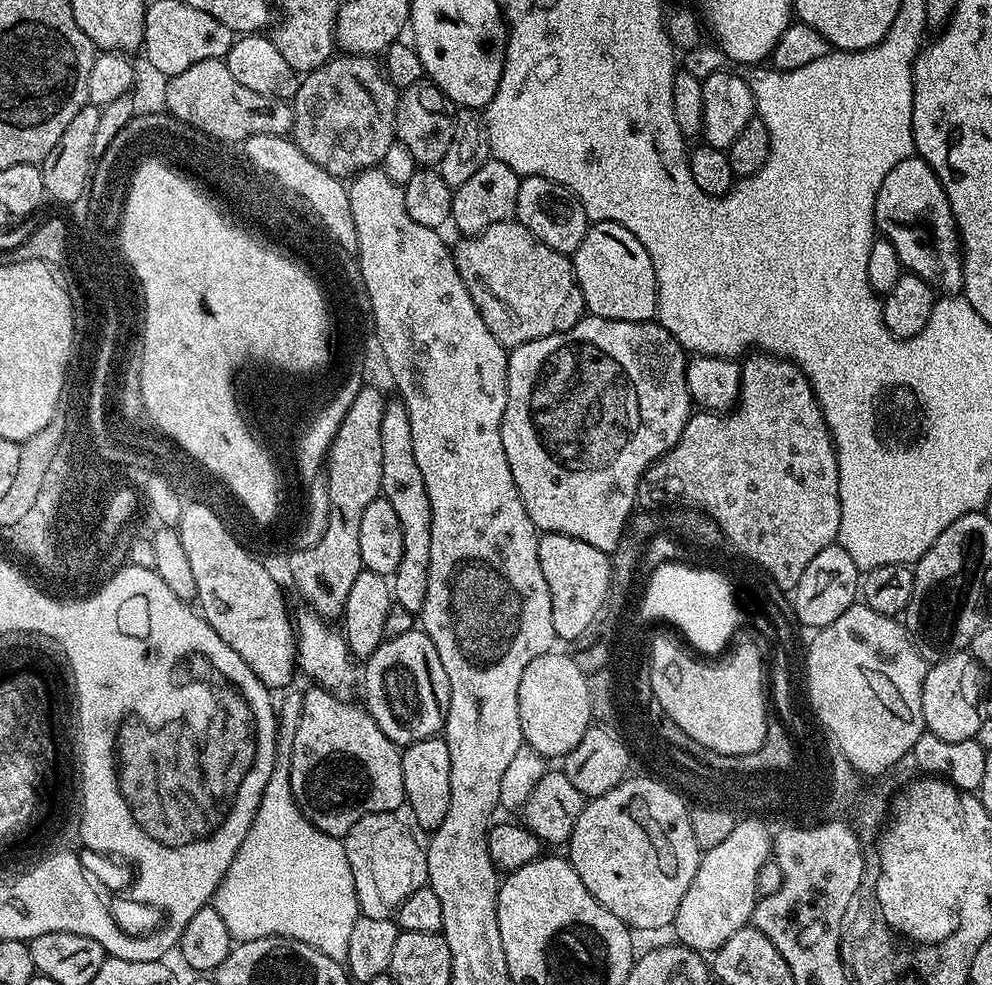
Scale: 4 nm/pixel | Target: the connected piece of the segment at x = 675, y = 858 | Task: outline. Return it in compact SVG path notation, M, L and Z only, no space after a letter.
M634 776L624 779L614 786L614 790L593 796L585 803L566 845L566 859L574 866L578 878L582 878L582 886L586 886L586 890L590 890L610 914L627 924L629 929L645 928L652 932L655 928L667 929L678 914L682 894L686 894L690 882L694 882L702 849L698 842L694 842L694 830L690 830L690 804L679 796L681 793L663 779Z

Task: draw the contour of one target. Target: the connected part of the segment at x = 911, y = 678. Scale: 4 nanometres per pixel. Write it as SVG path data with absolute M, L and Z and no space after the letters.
M863 602L851 604L845 612L838 614L838 618L834 618L834 622L830 622L830 626L819 629L813 636L816 637L813 638L812 645L808 648L808 656L806 655L806 692L808 688L806 700L807 703L808 700L812 703L813 710L811 711L816 718L827 721L829 728L832 728L836 736L839 736L840 743L838 744L843 745L845 757L857 773L865 772L868 776L876 776L879 772L890 771L907 752L909 755L915 749L918 738L926 731L922 714L922 682L926 678L929 665L920 656L919 650L916 649L916 645L913 644L908 634L907 627L899 619L878 614L878 610L870 610L870 606L866 606Z

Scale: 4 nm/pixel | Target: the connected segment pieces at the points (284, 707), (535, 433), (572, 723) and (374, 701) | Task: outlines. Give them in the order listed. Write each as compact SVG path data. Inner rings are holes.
M292 686L281 696L284 697L281 700L279 697L278 700L274 770L270 774L270 782L266 782L258 814L242 846L238 846L234 862L230 862L230 870L226 870L218 886L214 907L218 914L222 914L222 922L226 922L226 930L232 935L233 941L289 936L343 962L346 958L346 946L350 946L350 930L354 930L354 922L361 916L356 900L354 875L351 874L350 864L347 862L343 839L318 830L318 826L307 820L296 804L290 786L290 758L294 746L294 730L298 730L298 718L302 718L304 692Z
M591 314L585 315L570 330L526 342L508 352L508 401L506 414L502 418L502 450L506 450L506 462L510 462L514 486L518 486L526 514L530 514L537 530L541 533L561 532L575 540L590 542L590 546L603 552L616 552L629 516L637 507L636 491L640 488L640 480L642 484L642 477L648 469L676 445L693 411L694 405L686 386L685 363L684 349L659 322L622 322Z
M553 650L534 658L530 666L522 673L522 682L518 682L518 718L522 726L524 744L538 753L551 758L563 758L568 755L582 734L593 723L588 678L572 661L571 655Z
M422 630L385 638L362 668L362 684L369 714L382 734L397 746L437 735L443 729L450 702L450 682L434 642Z

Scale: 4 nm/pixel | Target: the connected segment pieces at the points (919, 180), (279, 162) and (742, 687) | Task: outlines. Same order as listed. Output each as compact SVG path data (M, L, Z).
M919 156L906 157L886 174L886 182L882 182L876 195L876 226L879 235L898 250L901 265L911 275L922 278L944 294L961 291L964 262L956 219L952 217L948 195L936 172Z
M254 134L249 140L243 142L242 151L247 163L257 173L265 172L266 175L273 176L272 180L279 187L284 188L286 192L292 192L295 197L303 201L334 243L348 253L355 253L358 230L354 230L354 214L350 211L348 189L341 177L322 170L318 162L310 162L310 158L306 158L302 150L298 150L296 141L288 136Z
M675 635L672 636L654 637L652 650L650 646L650 651L647 653L647 661L651 667L650 686L653 688L654 700L658 701L659 705L666 710L666 714L682 730L690 734L690 738L702 742L703 746L716 750L718 754L748 755L759 751L766 738L767 720L770 715L769 705L767 703L764 705L766 680L764 684L764 660L760 657L759 650L752 644L744 644L741 648L733 647L727 654L713 659L716 660L713 664L707 664L704 661L707 659L697 658Z

